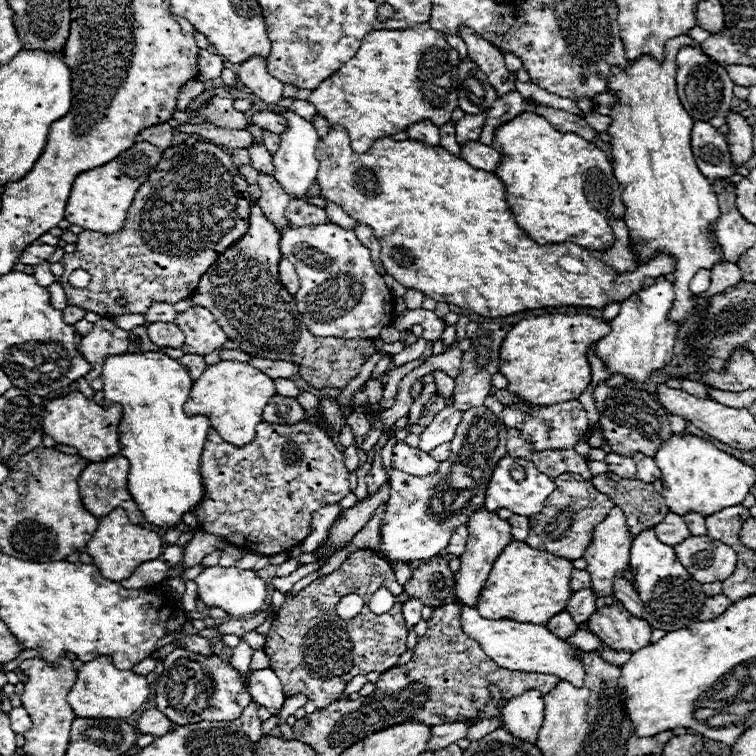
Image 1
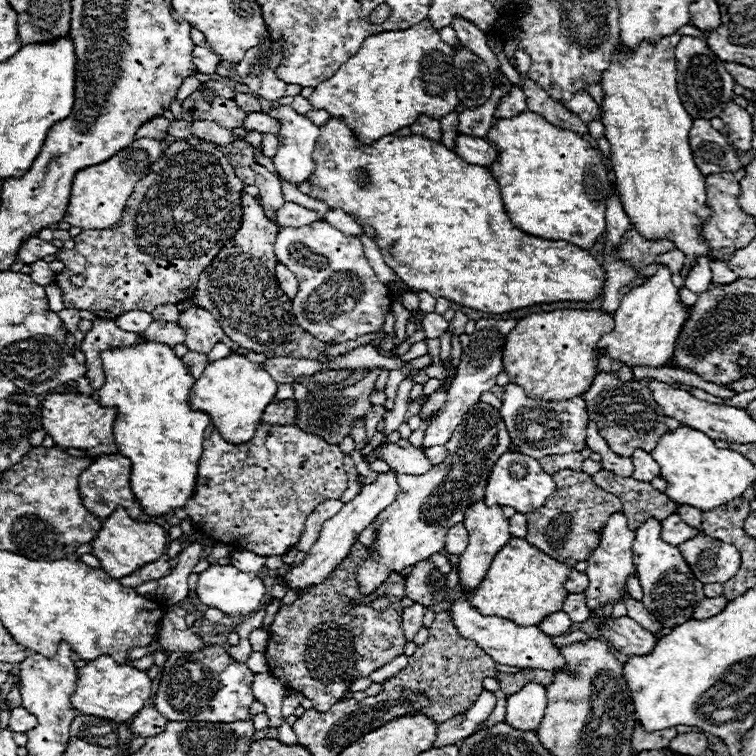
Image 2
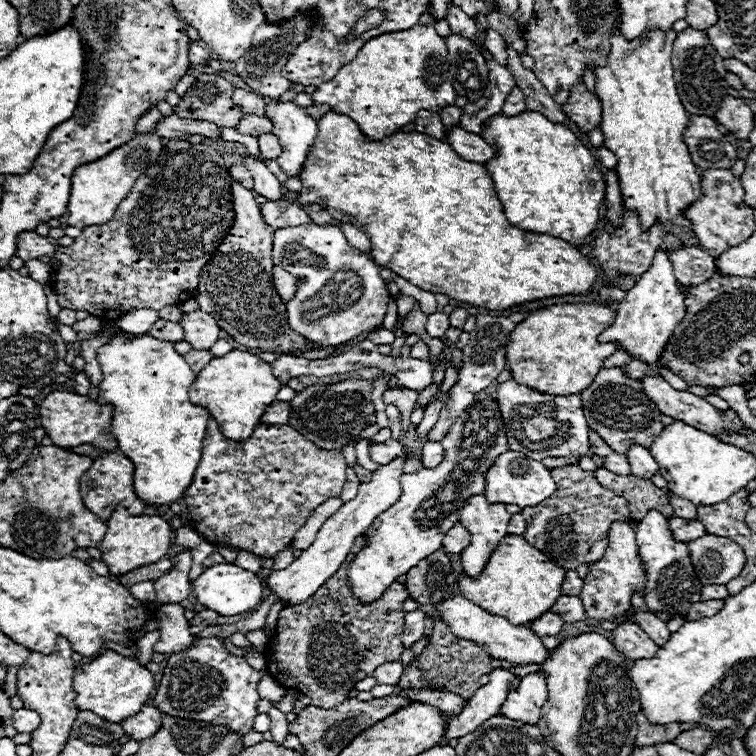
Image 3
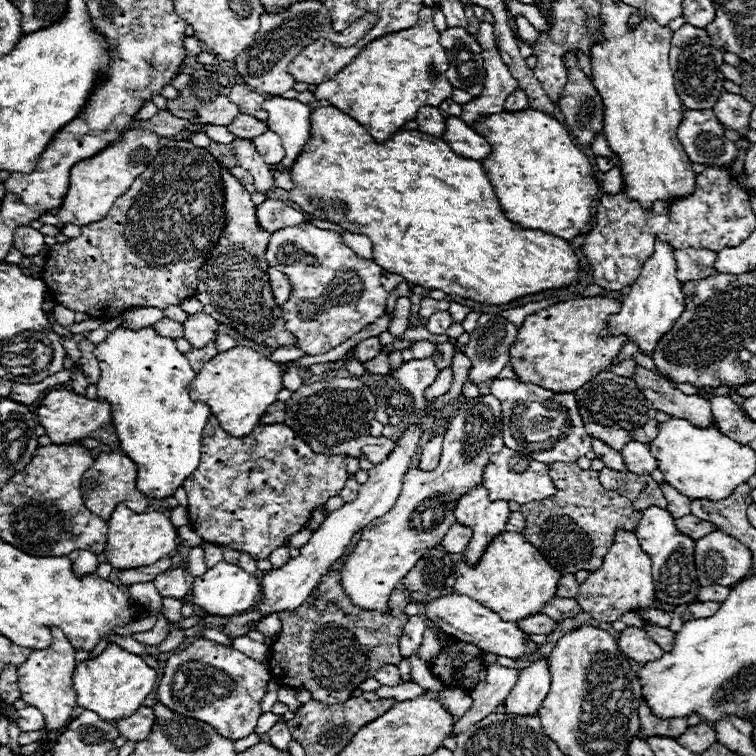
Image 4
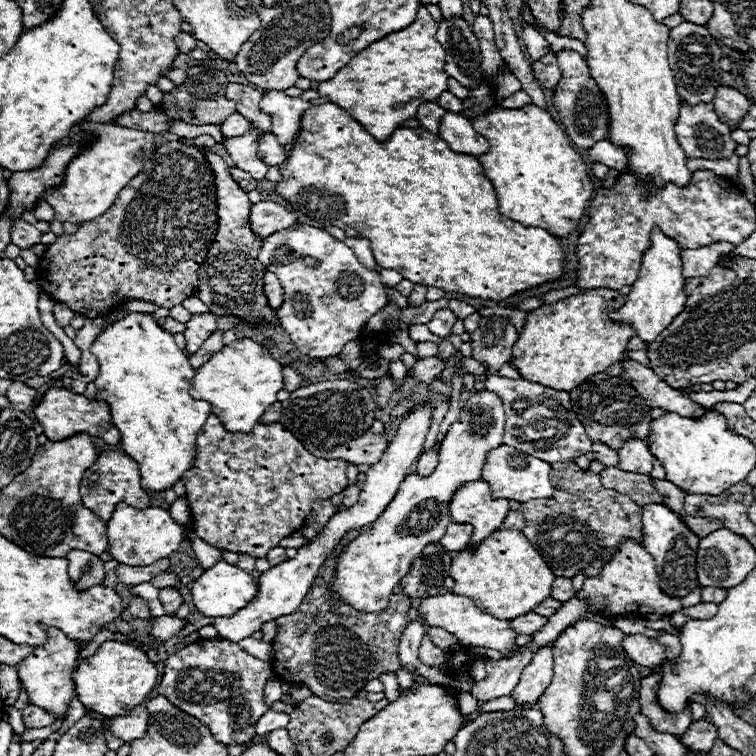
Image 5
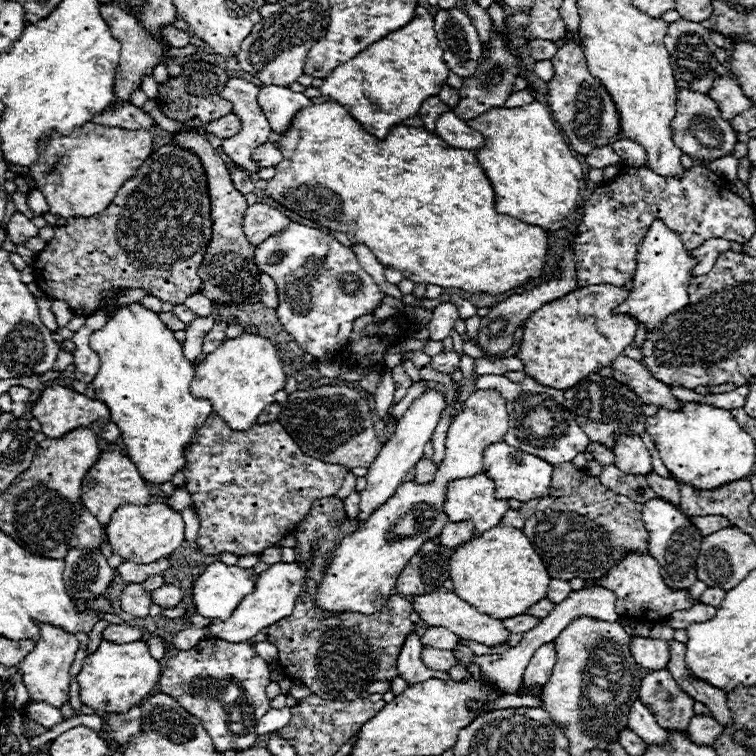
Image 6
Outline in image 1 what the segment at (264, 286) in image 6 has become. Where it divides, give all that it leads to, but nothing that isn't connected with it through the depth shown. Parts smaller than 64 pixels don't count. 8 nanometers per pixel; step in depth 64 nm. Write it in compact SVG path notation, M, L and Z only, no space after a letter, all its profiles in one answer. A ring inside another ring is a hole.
M282 258L280 262L280 278L282 278L282 284L286 286L286 290L290 290L292 294L298 292L298 274L296 274L296 268L294 264L290 264L286 258Z

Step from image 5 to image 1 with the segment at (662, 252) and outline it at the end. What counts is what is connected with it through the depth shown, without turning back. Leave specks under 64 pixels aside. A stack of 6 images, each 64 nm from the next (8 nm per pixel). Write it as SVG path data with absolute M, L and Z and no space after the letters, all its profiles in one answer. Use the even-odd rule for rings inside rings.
M658 278L656 284L644 288L638 294L632 294L626 302L620 304L620 314L612 320L610 334L596 344L596 356L604 362L604 368L610 374L620 374L632 384L644 384L652 374L670 364L678 334L678 326L668 320L672 300L672 282Z

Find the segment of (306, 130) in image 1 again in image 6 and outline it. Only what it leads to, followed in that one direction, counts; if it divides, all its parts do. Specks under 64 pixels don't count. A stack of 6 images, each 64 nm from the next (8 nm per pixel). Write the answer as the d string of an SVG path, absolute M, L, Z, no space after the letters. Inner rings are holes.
M262 86L258 94L258 104L270 120L272 130L282 136L292 126L298 110L310 106L312 102L304 94L290 92L290 88L284 86Z

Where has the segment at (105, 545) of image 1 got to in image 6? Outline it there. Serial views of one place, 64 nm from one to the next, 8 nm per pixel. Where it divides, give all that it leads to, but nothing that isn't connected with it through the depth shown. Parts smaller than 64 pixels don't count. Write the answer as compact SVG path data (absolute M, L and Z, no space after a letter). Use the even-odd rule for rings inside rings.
M122 504L112 514L110 522L106 524L108 544L112 552L118 554L126 562L134 564L150 564L160 558L168 558L176 548L184 542L184 520L180 512L174 512L166 504L150 504L150 506L132 506Z

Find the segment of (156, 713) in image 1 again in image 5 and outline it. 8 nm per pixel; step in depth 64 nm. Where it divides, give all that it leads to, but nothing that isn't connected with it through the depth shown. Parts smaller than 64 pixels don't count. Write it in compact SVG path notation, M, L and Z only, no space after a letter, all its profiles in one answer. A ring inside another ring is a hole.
M138 706L130 712L130 716L118 716L114 720L108 720L110 730L116 738L124 742L132 742L136 738L142 738L148 730L148 710L144 706Z

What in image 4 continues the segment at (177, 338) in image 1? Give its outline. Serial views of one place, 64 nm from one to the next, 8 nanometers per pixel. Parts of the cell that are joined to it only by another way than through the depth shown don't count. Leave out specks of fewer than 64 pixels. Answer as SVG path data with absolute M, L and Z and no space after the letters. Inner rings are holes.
M170 318L158 320L158 322L154 324L154 330L156 330L160 336L164 336L164 338L174 338L174 340L184 336L184 326L178 324L178 322L174 322L174 320L170 320Z

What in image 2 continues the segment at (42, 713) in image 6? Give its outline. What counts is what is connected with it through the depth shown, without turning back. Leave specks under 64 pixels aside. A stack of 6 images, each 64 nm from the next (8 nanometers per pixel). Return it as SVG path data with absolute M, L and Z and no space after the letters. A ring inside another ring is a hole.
M20 706L20 708L14 708L12 710L12 716L10 716L8 726L14 732L28 732L28 730L32 730L32 726L36 726L36 718L28 710L24 710Z

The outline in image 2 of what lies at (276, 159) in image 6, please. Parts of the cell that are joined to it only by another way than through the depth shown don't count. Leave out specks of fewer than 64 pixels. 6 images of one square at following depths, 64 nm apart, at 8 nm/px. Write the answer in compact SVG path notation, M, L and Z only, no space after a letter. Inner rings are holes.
M266 134L264 140L262 140L262 152L268 158L272 158L276 154L276 150L278 150L278 138L276 138L276 134Z

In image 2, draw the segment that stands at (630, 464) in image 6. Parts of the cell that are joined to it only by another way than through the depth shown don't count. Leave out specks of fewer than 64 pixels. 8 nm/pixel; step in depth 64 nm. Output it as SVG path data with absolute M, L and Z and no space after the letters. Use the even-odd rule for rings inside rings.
M634 450L632 454L632 462L634 462L634 478L642 478L646 482L652 482L656 476L660 476L660 466L656 464L656 460L644 452L644 450Z

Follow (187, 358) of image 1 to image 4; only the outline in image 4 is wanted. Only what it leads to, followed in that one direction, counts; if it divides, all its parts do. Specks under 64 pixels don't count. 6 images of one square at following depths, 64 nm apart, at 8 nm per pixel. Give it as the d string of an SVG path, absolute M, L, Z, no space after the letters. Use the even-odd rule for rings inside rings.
M210 342L210 346L206 346L206 348L200 348L200 350L190 350L190 352L186 352L184 356L188 358L188 362L190 362L192 370L194 370L194 372L198 372L198 370L202 370L202 366L204 366L210 358L214 358L214 356L216 356L214 342Z

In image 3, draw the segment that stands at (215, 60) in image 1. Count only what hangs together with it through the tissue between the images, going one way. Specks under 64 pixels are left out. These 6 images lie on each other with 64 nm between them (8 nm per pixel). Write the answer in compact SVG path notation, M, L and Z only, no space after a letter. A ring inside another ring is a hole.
M190 42L190 62L194 66L206 66L206 62L210 58L212 58L212 54L200 42Z

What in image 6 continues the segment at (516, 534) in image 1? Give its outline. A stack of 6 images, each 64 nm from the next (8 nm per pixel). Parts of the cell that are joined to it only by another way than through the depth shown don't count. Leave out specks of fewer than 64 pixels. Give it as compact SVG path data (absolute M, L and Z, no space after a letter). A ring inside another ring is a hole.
M508 510L506 518L502 518L500 526L512 526L512 528L522 528L524 526L524 516L518 510Z

